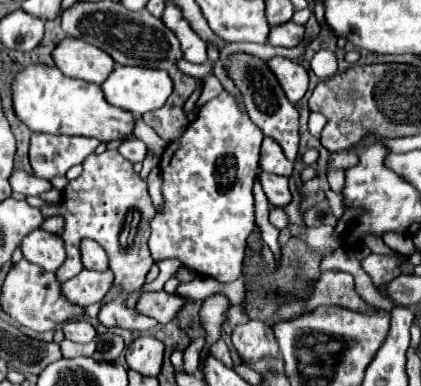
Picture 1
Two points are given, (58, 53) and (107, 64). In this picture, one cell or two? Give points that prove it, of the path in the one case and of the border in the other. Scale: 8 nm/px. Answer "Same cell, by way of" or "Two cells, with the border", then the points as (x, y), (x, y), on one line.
Same cell, by way of (82, 52)

